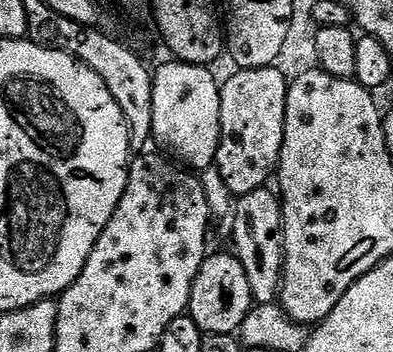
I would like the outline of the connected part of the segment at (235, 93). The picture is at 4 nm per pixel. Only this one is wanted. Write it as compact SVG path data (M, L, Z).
M278 66L239 69L221 83L221 137L215 158L221 177L225 179L232 196L253 193L258 187L267 187L267 178L276 174L281 157L281 145L285 133L285 105L287 104L288 76L279 72Z

